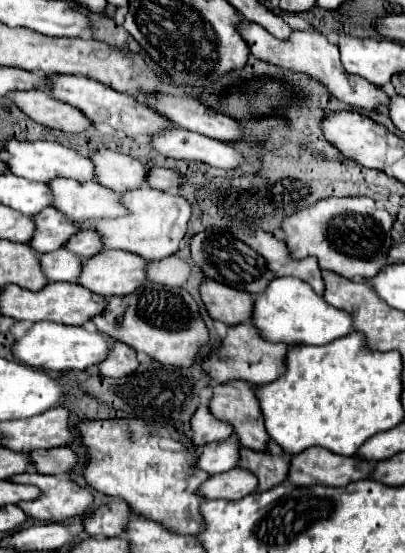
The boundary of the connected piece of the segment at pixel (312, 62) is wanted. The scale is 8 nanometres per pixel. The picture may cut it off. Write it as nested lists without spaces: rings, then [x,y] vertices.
[[[240,21],[236,25],[238,33],[246,39],[248,47],[250,47],[250,53],[262,61],[270,61],[274,65],[280,65],[280,67],[288,67],[292,71],[300,71],[300,73],[306,73],[318,81],[322,81],[328,91],[342,99],[344,103],[348,105],[354,105],[354,107],[362,107],[366,111],[372,111],[380,105],[386,105],[388,99],[386,99],[386,93],[374,85],[370,85],[366,79],[360,79],[358,75],[350,75],[346,73],[346,69],[342,67],[340,63],[340,53],[338,53],[338,47],[332,45],[326,35],[322,35],[320,31],[316,29],[308,29],[308,31],[292,31],[290,39],[278,39],[274,35],[270,35],[264,27],[256,25],[256,23],[248,23],[248,21]]]

